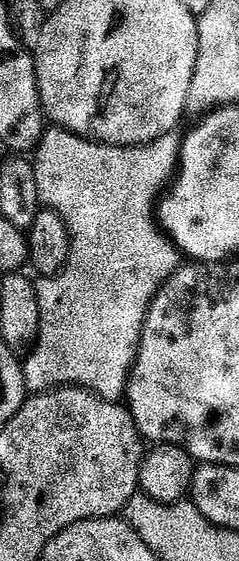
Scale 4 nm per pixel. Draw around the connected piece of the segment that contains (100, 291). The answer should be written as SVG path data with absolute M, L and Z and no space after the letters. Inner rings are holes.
M52 127L45 132L41 137L39 145L34 150L34 164L36 167L36 182L38 183L38 195L40 196L39 204L46 209L52 209L56 213L60 214L60 218L66 223L68 228L68 234L72 240L72 250L68 256L68 266L64 268L61 273L56 274L54 277L45 277L35 282L36 294L38 295L38 307L40 308L40 333L36 336L36 344L32 346L31 353L27 354L23 358L22 364L24 366L24 378L28 384L29 390L33 394L47 393L49 389L58 389L61 387L79 387L82 389L88 389L91 393L96 393L99 397L104 398L106 401L119 402L121 398L125 396L128 387L128 376L132 374L132 364L136 361L136 350L140 348L140 332L144 329L144 320L148 314L148 308L150 303L154 299L154 295L159 289L161 289L166 283L166 279L170 279L170 275L175 273L182 264L182 254L179 249L176 248L176 244L168 238L167 233L163 232L158 224L158 202L162 194L169 188L170 182L175 178L176 171L180 163L180 142L182 140L179 132L173 131L162 135L157 141L153 141L150 145L138 145L135 147L129 147L126 145L102 145L99 141L90 141L87 137L80 137L77 133L67 133L65 129L59 127Z

